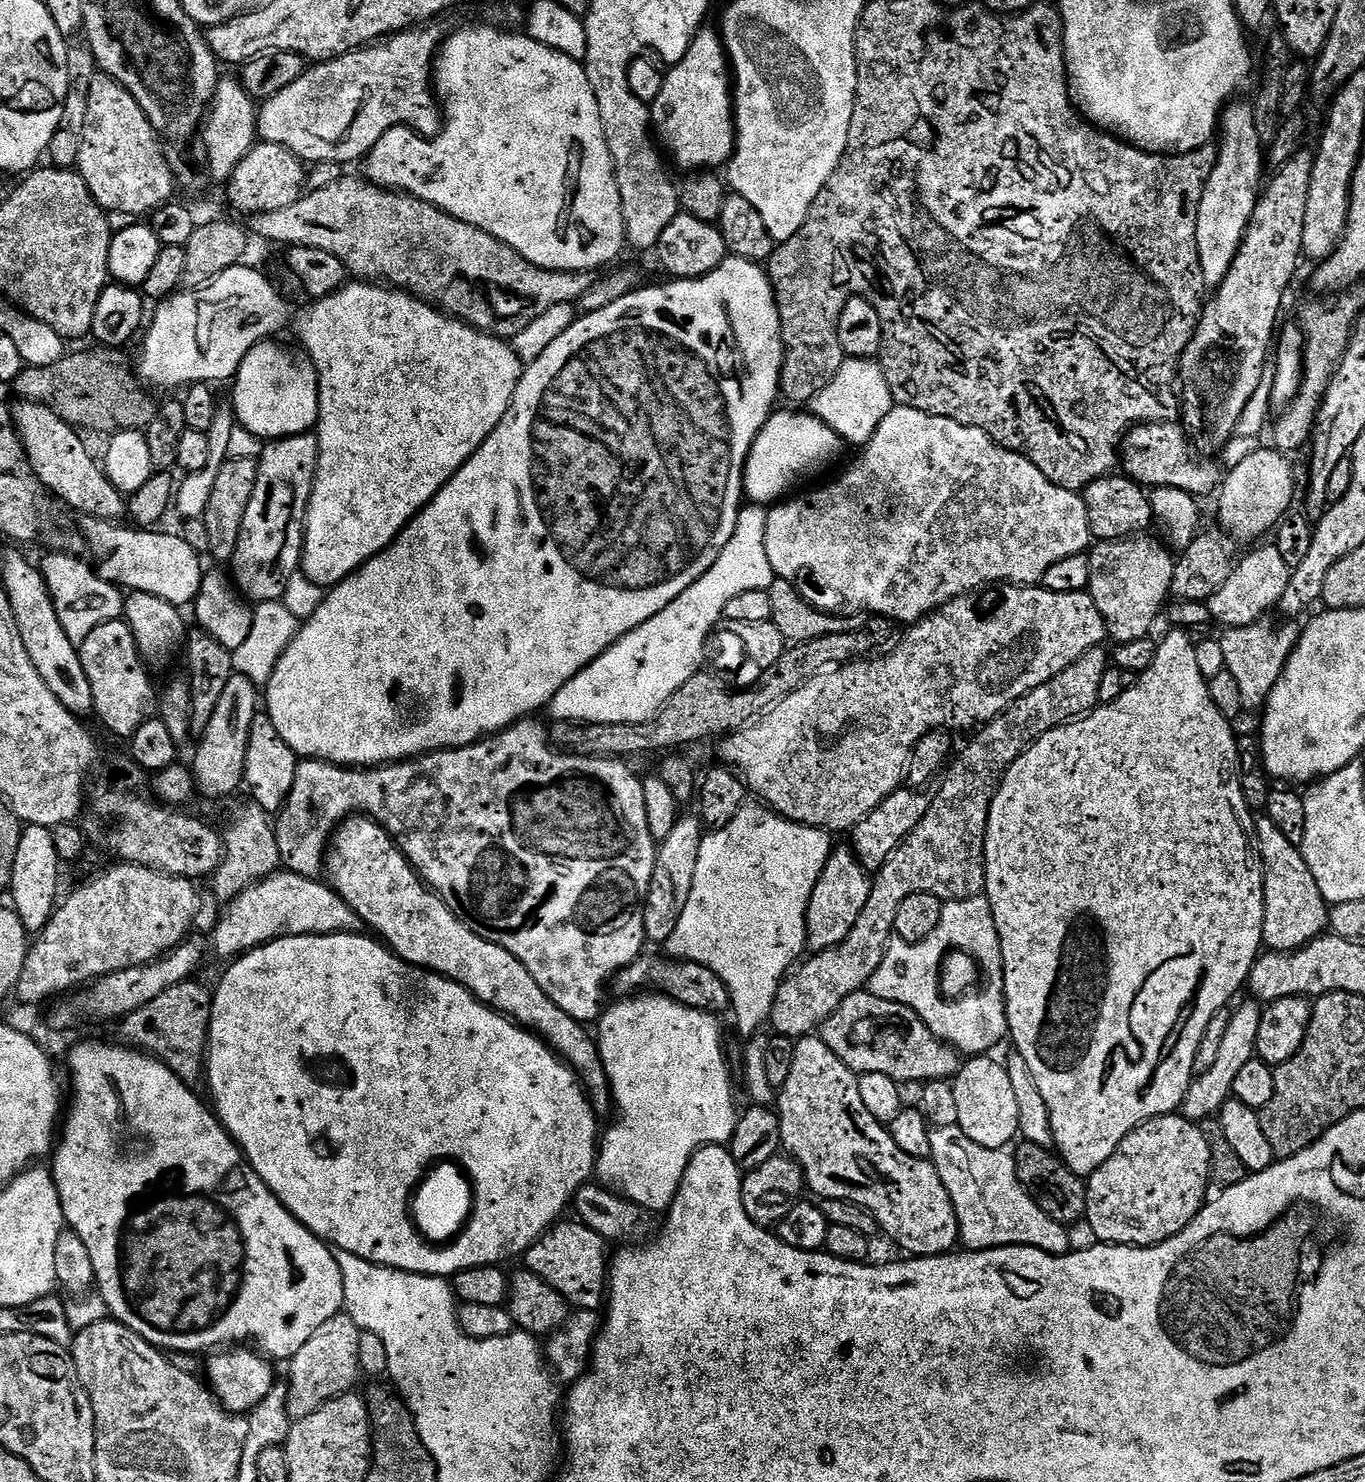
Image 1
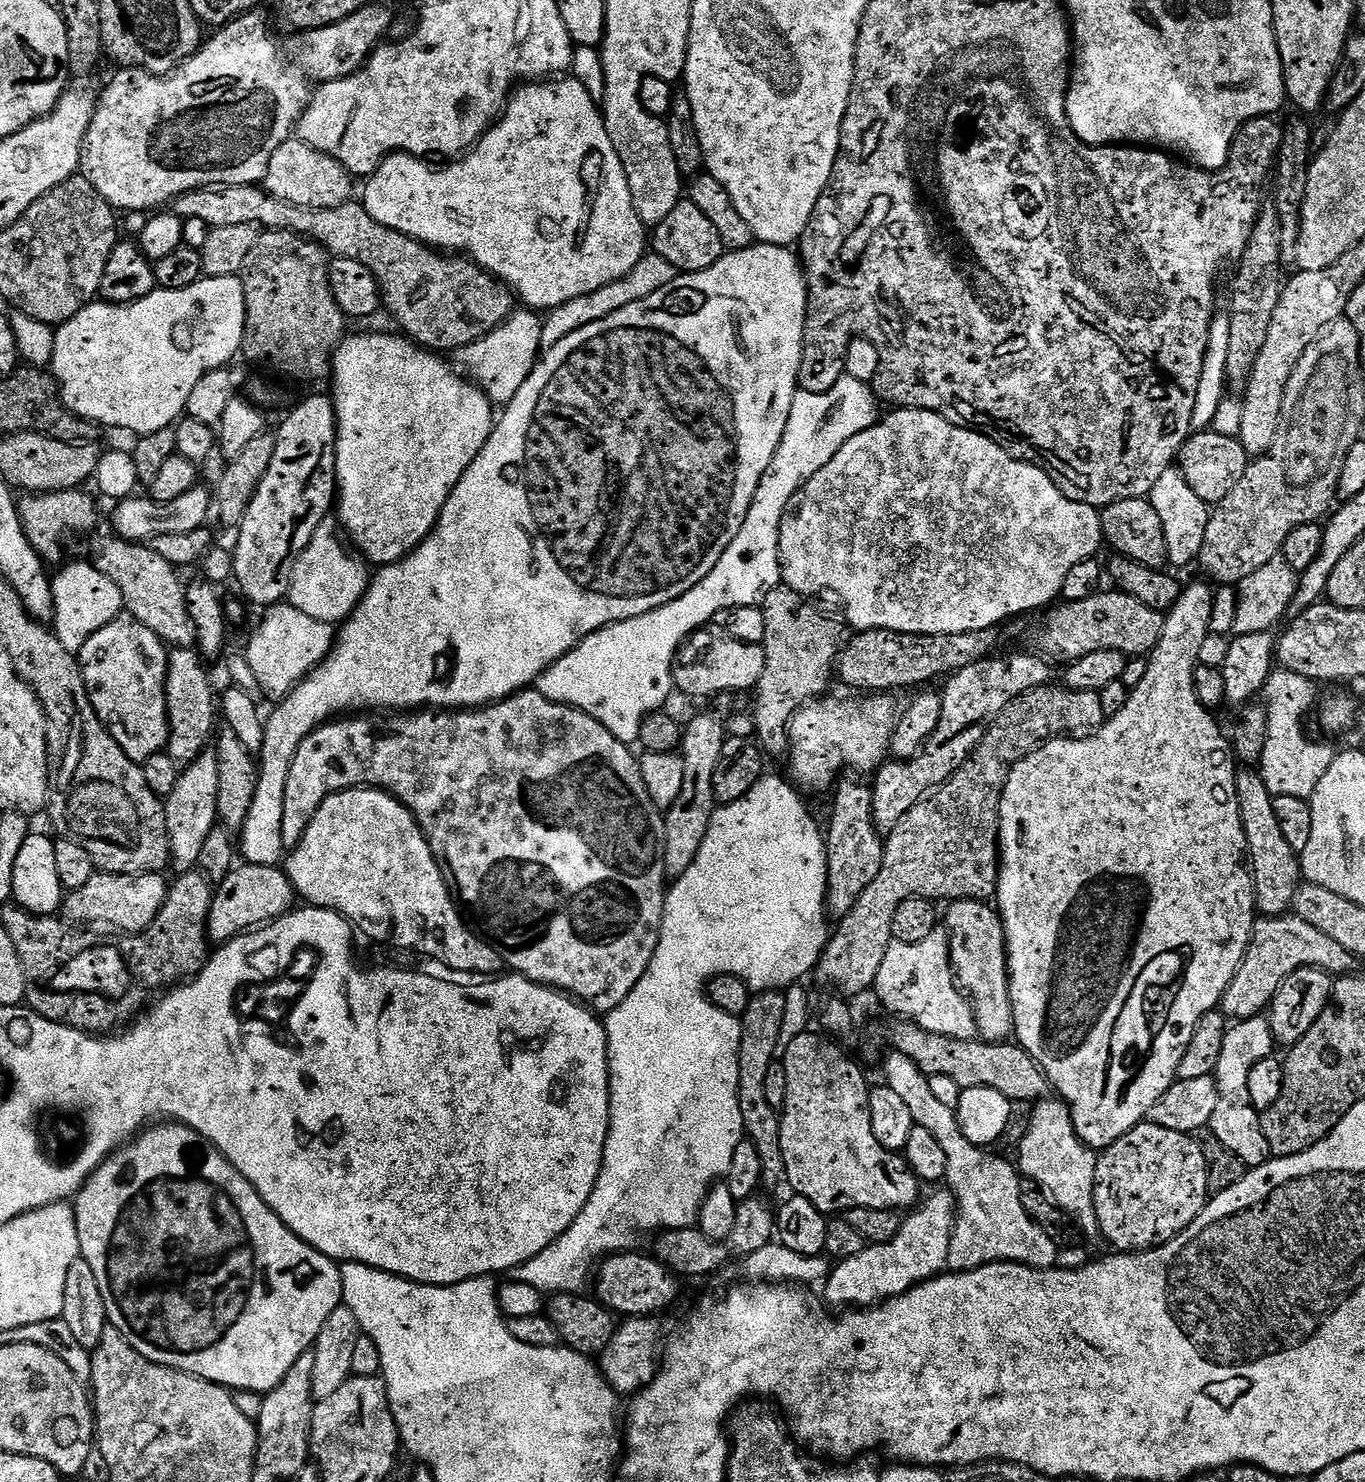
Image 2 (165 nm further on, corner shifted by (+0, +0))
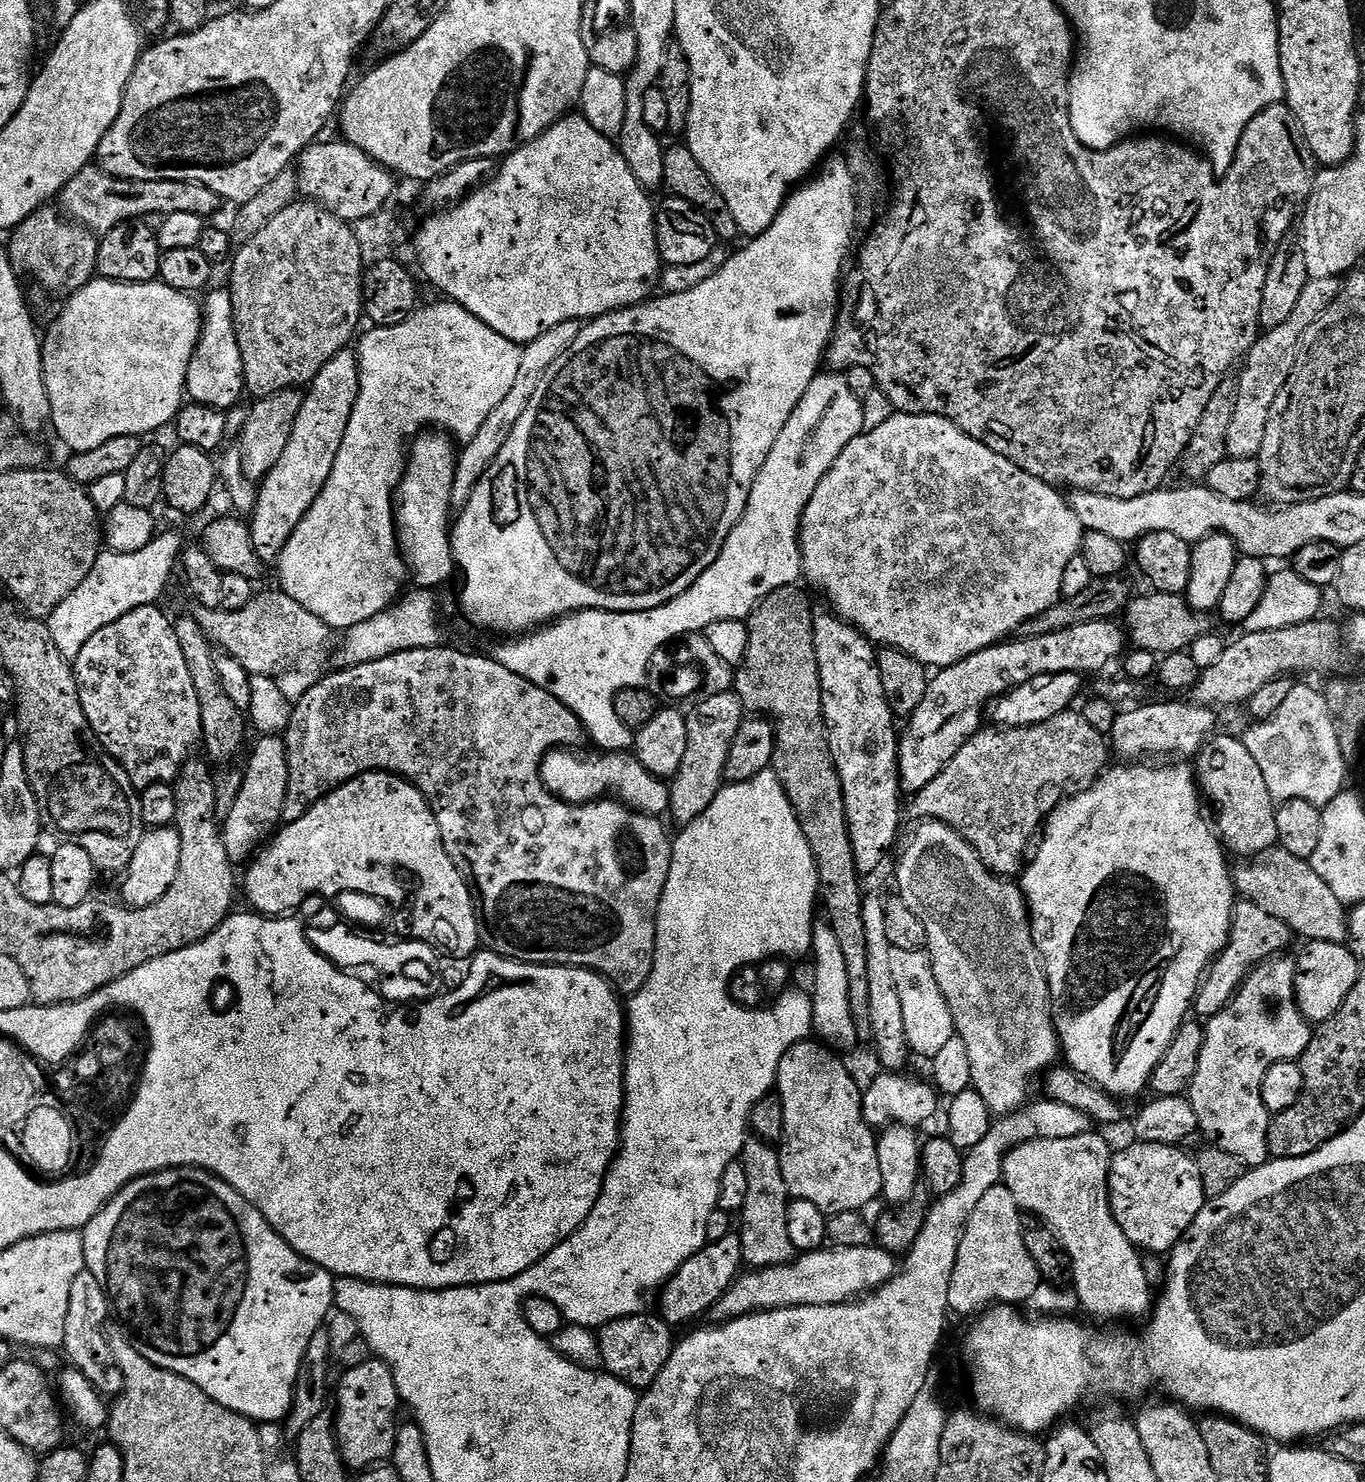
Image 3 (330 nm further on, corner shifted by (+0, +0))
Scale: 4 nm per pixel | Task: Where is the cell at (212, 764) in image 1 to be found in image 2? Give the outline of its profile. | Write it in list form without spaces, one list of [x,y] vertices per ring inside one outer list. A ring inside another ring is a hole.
[[[204,751],[193,764],[181,771],[178,782],[174,782],[174,790],[170,790],[164,800],[164,817],[172,851],[171,871],[176,874],[193,871],[210,830],[218,827],[218,758],[215,751]]]

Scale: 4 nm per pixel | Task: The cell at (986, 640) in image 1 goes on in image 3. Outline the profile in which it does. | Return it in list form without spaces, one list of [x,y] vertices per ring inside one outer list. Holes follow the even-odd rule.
[[[1153,591],[1151,595],[1137,595],[1128,602],[1126,636],[1132,648],[1150,650],[1157,654],[1182,652],[1191,649],[1192,643],[1198,638],[1213,631],[1213,617],[1207,612],[1195,612],[1183,595],[1175,596],[1169,592],[1158,591]]]

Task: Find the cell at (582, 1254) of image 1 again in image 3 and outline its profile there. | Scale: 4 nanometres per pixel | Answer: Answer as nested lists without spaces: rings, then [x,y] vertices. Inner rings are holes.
[[[729,1234],[727,1236],[715,1237],[711,1242],[704,1245],[694,1258],[690,1258],[683,1266],[664,1283],[663,1288],[659,1289],[660,1308],[658,1315],[667,1324],[679,1326],[688,1324],[691,1320],[696,1320],[699,1316],[707,1317],[712,1311],[712,1307],[720,1301],[730,1290],[730,1286],[736,1281],[737,1276],[741,1275],[742,1265],[742,1242],[739,1235]]]

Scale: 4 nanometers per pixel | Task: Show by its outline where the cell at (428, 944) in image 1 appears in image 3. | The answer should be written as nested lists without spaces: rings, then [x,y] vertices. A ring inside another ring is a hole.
[[[365,774],[363,776],[356,776],[348,781],[347,784],[341,784],[333,792],[328,793],[324,799],[316,803],[316,807],[310,809],[306,814],[302,814],[302,818],[298,818],[292,824],[284,824],[282,830],[277,831],[274,838],[269,839],[266,846],[261,847],[255,859],[247,865],[247,868],[249,867],[248,873],[242,876],[242,896],[243,899],[245,896],[252,903],[250,908],[253,913],[279,914],[280,908],[292,909],[292,904],[296,904],[296,900],[303,898],[309,890],[316,892],[316,888],[324,888],[324,892],[333,892],[336,887],[343,886],[344,872],[348,872],[348,864],[368,864],[370,862],[381,864],[395,870],[405,868],[410,875],[416,876],[417,882],[420,883],[420,889],[416,892],[416,919],[414,919],[414,923],[412,924],[415,933],[427,937],[427,941],[437,945],[441,952],[454,954],[454,958],[466,958],[468,955],[477,951],[481,921],[478,919],[478,912],[474,907],[474,893],[469,888],[468,883],[462,878],[462,874],[454,866],[454,862],[450,862],[450,854],[444,852],[442,834],[436,831],[436,819],[428,808],[428,799],[420,792],[415,791],[412,785],[405,782],[401,776],[391,774]]]

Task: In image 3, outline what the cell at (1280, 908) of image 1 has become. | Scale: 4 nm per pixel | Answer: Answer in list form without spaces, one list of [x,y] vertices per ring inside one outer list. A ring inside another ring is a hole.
[[[1213,735],[1200,749],[1194,760],[1194,771],[1207,803],[1209,800],[1220,811],[1214,824],[1225,849],[1233,857],[1240,856],[1236,858],[1255,858],[1279,845],[1278,802],[1266,787],[1266,777],[1262,775],[1258,762],[1254,762],[1250,750],[1246,750],[1243,739],[1239,735],[1220,735]]]

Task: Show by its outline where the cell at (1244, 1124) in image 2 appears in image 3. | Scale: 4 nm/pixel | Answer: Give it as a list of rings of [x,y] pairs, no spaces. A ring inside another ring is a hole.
[[[1281,954],[1265,964],[1259,964],[1244,980],[1240,991],[1232,997],[1218,1015],[1211,1017],[1204,1024],[1204,1041],[1202,1042],[1202,1058],[1198,1058],[1198,1074],[1194,1074],[1194,1082],[1186,1095],[1194,1106],[1194,1114],[1198,1118],[1198,1132],[1207,1143],[1226,1150],[1226,1154],[1234,1154],[1248,1168],[1257,1168],[1267,1164],[1268,1125],[1270,1114],[1266,1110],[1266,1102],[1262,1102],[1262,1078],[1266,1078],[1266,1070],[1274,1066],[1274,1062],[1283,1060],[1299,1061],[1300,1055],[1310,1046],[1313,1025],[1308,1023],[1296,1005],[1296,960]]]

